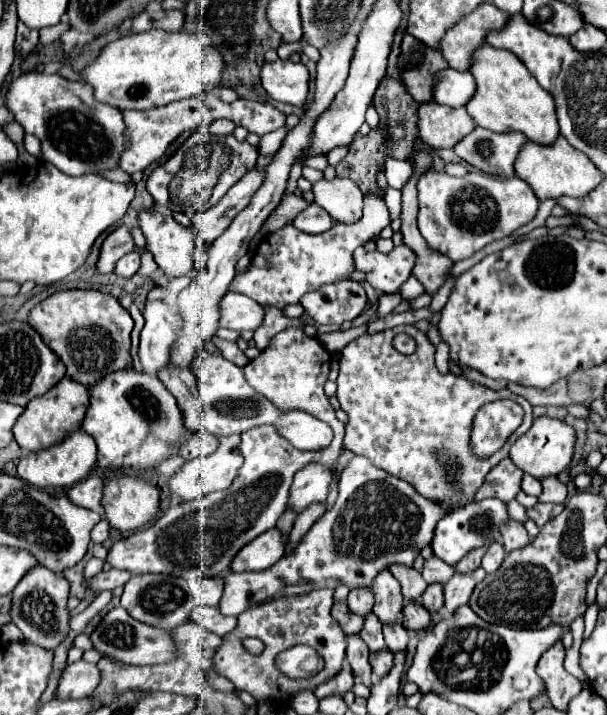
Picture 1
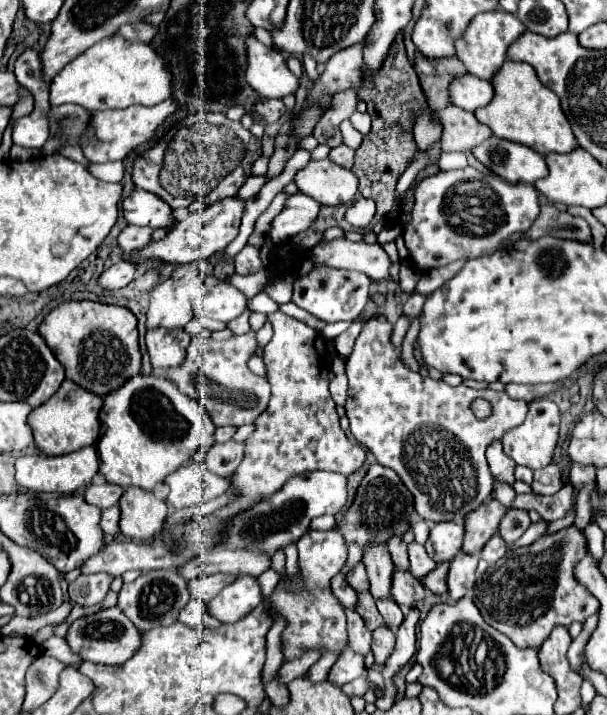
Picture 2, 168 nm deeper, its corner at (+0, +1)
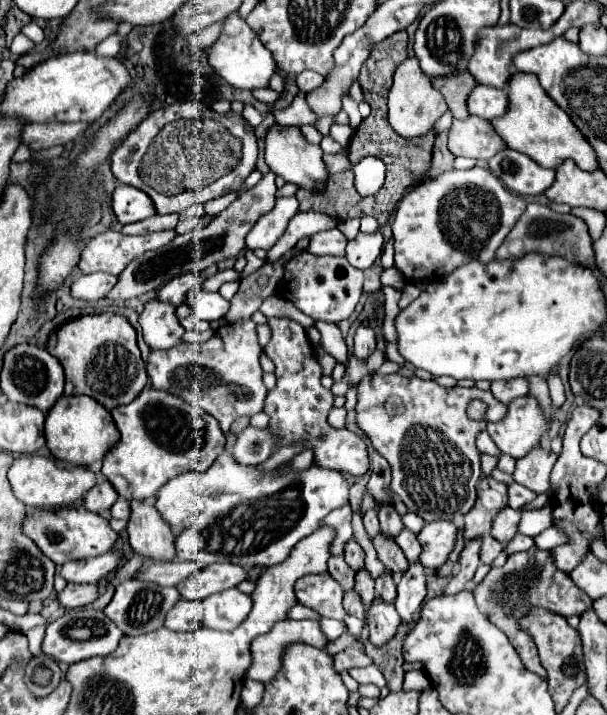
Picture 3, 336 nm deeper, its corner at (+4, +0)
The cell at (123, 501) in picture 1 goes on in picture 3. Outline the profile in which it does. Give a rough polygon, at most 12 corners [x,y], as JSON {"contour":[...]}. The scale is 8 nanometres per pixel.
{"contour":[[132,501],[134,553],[176,559],[174,535],[154,507]]}

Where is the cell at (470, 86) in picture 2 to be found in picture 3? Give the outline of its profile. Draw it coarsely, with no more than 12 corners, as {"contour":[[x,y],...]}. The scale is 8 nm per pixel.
{"contour":[[478,83],[470,115],[496,119],[508,111],[508,91]]}

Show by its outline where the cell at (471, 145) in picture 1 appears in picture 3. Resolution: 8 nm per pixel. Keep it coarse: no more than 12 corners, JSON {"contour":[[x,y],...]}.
{"contour":[[504,149],[488,161],[518,195],[540,195],[554,171],[528,155]]}

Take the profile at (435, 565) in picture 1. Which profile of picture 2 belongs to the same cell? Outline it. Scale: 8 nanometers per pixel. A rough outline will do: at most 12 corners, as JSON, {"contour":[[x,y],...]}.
{"contour":[[410,544],[412,576],[422,580],[436,568],[424,546]]}

